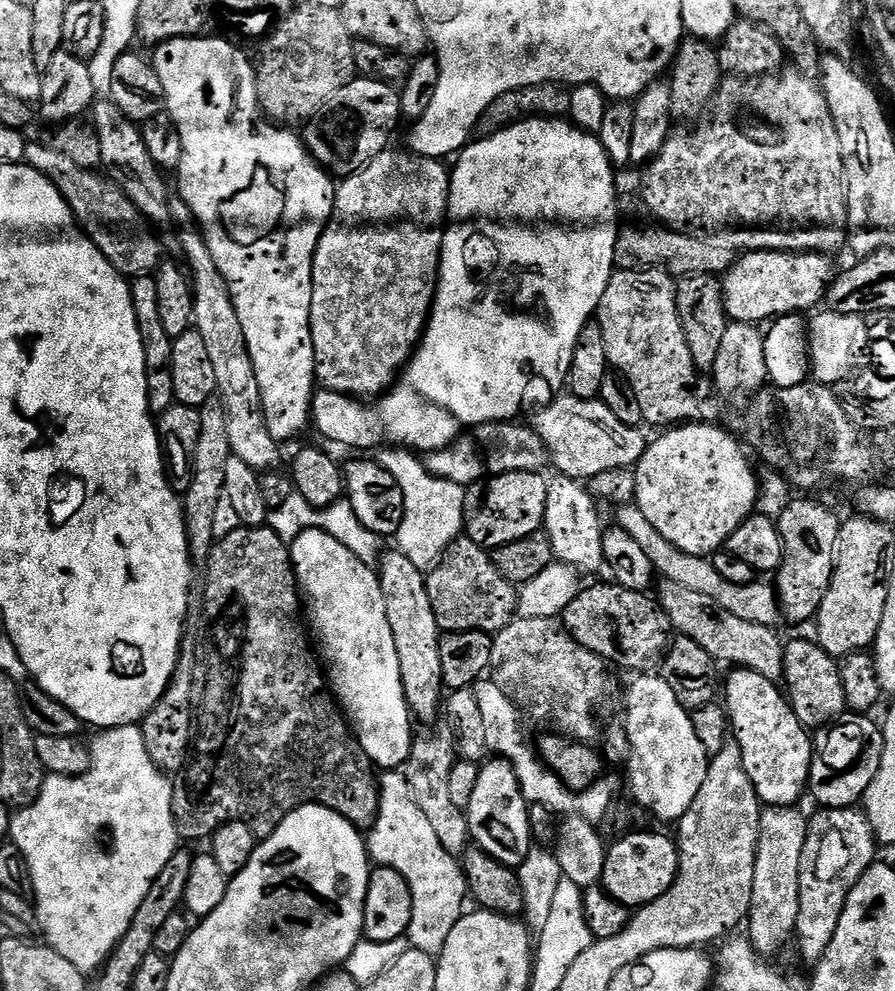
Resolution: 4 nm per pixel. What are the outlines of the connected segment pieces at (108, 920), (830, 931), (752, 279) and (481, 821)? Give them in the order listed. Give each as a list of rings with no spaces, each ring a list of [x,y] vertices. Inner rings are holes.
[[[123,724],[120,728],[110,728],[99,733],[100,737],[90,744],[90,760],[92,769],[88,772],[85,780],[52,780],[45,779],[42,792],[35,800],[27,803],[20,813],[12,820],[11,843],[17,844],[22,850],[26,861],[26,872],[32,875],[32,884],[36,887],[36,900],[34,899],[34,912],[44,923],[44,928],[53,936],[61,952],[67,954],[68,958],[75,961],[77,967],[82,970],[99,969],[108,955],[118,946],[118,942],[130,928],[130,922],[134,922],[134,914],[138,914],[138,906],[150,894],[150,886],[158,874],[162,874],[162,866],[170,862],[170,858],[176,853],[178,847],[178,829],[176,826],[176,814],[172,811],[172,798],[174,795],[174,784],[167,780],[165,773],[161,771],[155,761],[152,760],[144,744],[141,729],[136,724]]]
[[[859,807],[826,808],[817,811],[817,813],[816,817],[814,815],[811,817],[808,825],[808,833],[806,834],[806,846],[802,846],[802,866],[798,874],[798,886],[800,887],[800,893],[798,894],[798,922],[796,923],[796,930],[794,933],[794,940],[800,943],[800,956],[809,966],[815,966],[826,954],[826,946],[830,946],[830,942],[834,938],[834,930],[838,930],[838,922],[842,918],[842,910],[846,906],[846,898],[850,898],[850,890],[854,890],[858,878],[862,878],[862,874],[866,874],[866,870],[877,859],[876,848],[878,849],[876,834],[867,816],[864,815]]]
[[[748,250],[737,258],[731,266],[728,267],[727,272],[722,276],[722,287],[724,289],[724,310],[729,321],[737,324],[755,324],[759,325],[760,320],[768,320],[767,322],[775,321],[781,316],[790,316],[793,314],[807,313],[807,308],[812,308],[816,303],[823,301],[828,294],[828,288],[832,285],[834,279],[834,271],[832,272],[832,260],[831,255],[822,252],[762,252],[759,250]]]
[[[489,759],[480,769],[478,786],[474,786],[474,798],[470,798],[470,806],[466,810],[468,830],[471,839],[484,852],[507,868],[519,869],[520,864],[534,850],[530,805],[522,794],[511,760],[499,759]]]

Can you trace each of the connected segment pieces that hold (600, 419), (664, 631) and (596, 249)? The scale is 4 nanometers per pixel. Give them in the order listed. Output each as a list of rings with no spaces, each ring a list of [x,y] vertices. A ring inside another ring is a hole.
[[[560,394],[557,400],[552,400],[533,420],[531,427],[542,438],[551,463],[556,464],[555,471],[572,480],[587,482],[598,474],[606,474],[606,470],[632,468],[640,463],[648,449],[649,441],[644,440],[639,427],[618,422],[614,414],[600,399],[583,400],[571,394]]]
[[[618,583],[596,584],[593,588],[581,587],[562,613],[562,623],[582,646],[593,651],[607,662],[624,668],[648,670],[651,664],[659,665],[668,655],[674,639],[670,618],[651,595],[623,588]]]
[[[533,118],[531,120],[521,120],[519,124],[512,124],[508,128],[502,129],[501,132],[495,132],[493,136],[486,136],[477,139],[475,142],[469,143],[467,147],[459,153],[460,161],[453,167],[450,172],[452,185],[450,186],[450,194],[448,195],[448,220],[464,220],[461,224],[449,223],[444,229],[444,241],[442,242],[442,250],[440,251],[440,280],[436,283],[436,300],[432,304],[432,313],[428,315],[428,327],[424,329],[423,336],[420,337],[420,343],[415,352],[412,353],[406,367],[401,371],[397,381],[383,393],[379,398],[373,399],[371,402],[365,402],[363,399],[355,396],[346,396],[343,392],[334,392],[331,390],[320,390],[312,397],[312,415],[311,423],[316,424],[316,428],[328,440],[333,440],[336,444],[345,444],[348,448],[372,448],[379,449],[381,446],[399,446],[409,450],[415,450],[420,454],[429,452],[437,452],[443,448],[451,448],[459,436],[464,435],[469,428],[477,428],[479,424],[495,424],[497,422],[512,422],[517,419],[516,416],[524,408],[524,399],[528,396],[528,387],[535,380],[541,380],[544,384],[549,384],[552,388],[563,389],[568,383],[568,371],[572,365],[574,358],[574,350],[578,346],[578,334],[582,334],[582,330],[595,317],[597,308],[602,302],[602,294],[606,294],[606,286],[610,282],[612,273],[616,268],[616,238],[618,235],[618,223],[616,224],[616,176],[610,158],[606,154],[606,150],[602,150],[602,142],[599,135],[583,132],[581,128],[569,122],[564,118]]]

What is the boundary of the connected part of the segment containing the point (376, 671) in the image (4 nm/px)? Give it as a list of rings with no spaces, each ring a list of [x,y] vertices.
[[[305,528],[291,541],[290,551],[296,582],[306,601],[306,620],[318,641],[332,691],[344,696],[346,711],[352,712],[355,725],[360,724],[362,743],[368,748],[373,765],[380,770],[403,769],[412,749],[414,717],[404,697],[402,666],[399,665],[398,648],[387,617],[386,598],[379,575],[343,542],[321,528]]]

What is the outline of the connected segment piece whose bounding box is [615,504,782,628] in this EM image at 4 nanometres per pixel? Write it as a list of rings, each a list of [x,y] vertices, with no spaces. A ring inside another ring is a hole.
[[[635,504],[621,505],[617,512],[617,520],[615,520],[617,525],[634,538],[638,546],[645,551],[646,558],[649,558],[653,569],[659,575],[661,573],[663,579],[678,582],[679,585],[686,586],[687,589],[698,590],[700,594],[714,598],[723,609],[737,614],[738,618],[746,618],[746,622],[758,622],[767,628],[776,628],[781,623],[782,613],[776,598],[775,587],[771,583],[738,584],[729,582],[726,578],[722,578],[722,574],[718,574],[717,568],[709,559],[686,554],[668,542]]]

